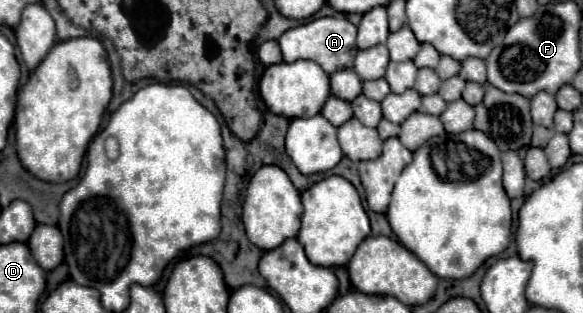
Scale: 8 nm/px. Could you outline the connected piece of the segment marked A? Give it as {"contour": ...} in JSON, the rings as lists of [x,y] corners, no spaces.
{"contour":[[[321,17],[321,19],[313,19],[309,23],[303,23],[299,27],[285,31],[279,39],[279,45],[281,45],[281,51],[283,51],[285,63],[309,59],[309,61],[319,63],[323,67],[323,71],[327,75],[331,75],[331,73],[335,73],[343,67],[351,67],[351,63],[355,61],[355,55],[359,51],[357,45],[355,45],[355,37],[357,37],[357,27],[351,25],[347,19]]]}

